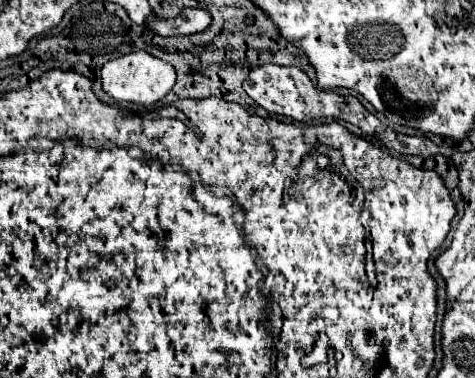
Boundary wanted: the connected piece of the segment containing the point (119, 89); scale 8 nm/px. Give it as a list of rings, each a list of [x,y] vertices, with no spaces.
[[[137,50],[115,60],[109,60],[101,68],[103,90],[119,100],[119,102],[135,102],[135,104],[155,104],[159,102],[175,84],[175,70],[171,64],[147,54],[145,50]]]

